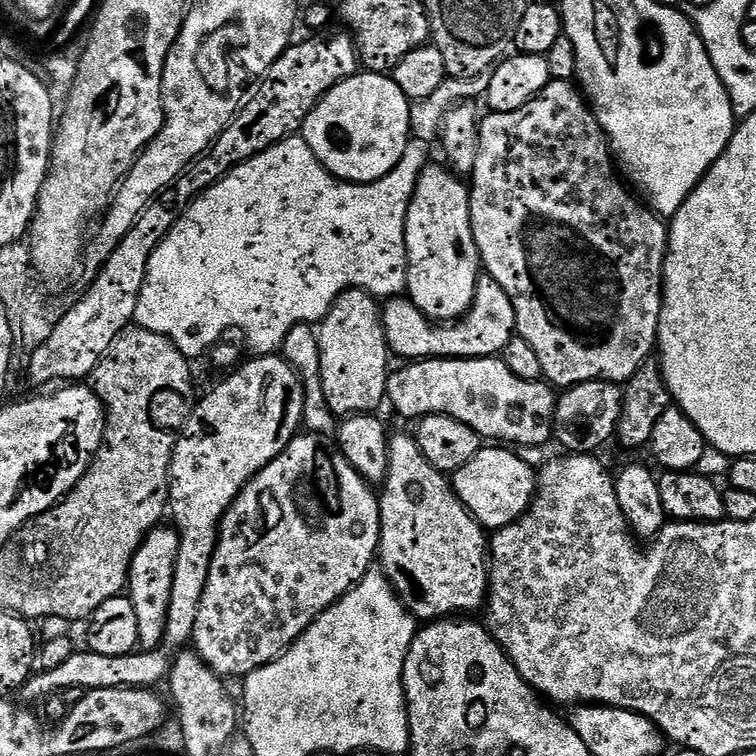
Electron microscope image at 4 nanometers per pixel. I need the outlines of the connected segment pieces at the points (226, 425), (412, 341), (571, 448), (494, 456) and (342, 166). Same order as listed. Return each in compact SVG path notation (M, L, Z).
M279 354L257 356L249 361L249 364L241 363L235 371L228 374L233 376L226 377L213 392L208 392L201 400L199 397L195 401L192 411L188 414L188 421L176 437L172 465L168 471L168 507L178 543L172 567L169 609L166 610L162 641L164 648L180 650L192 639L194 622L198 618L198 606L202 602L206 578L210 574L210 562L216 553L220 523L223 522L228 508L236 501L238 494L248 482L270 462L274 462L274 458L282 454L284 447L302 428L304 388L300 385L299 373L295 372Z
M481 275L476 282L476 293L465 316L455 322L433 322L423 316L407 298L392 298L383 305L384 338L391 355L405 356L408 362L435 358L438 360L477 360L487 356L499 357L506 342L517 335L514 306L506 298L506 290L490 275Z
M591 380L576 384L559 393L552 419L552 434L555 443L560 443L568 454L596 454L600 444L611 441L616 435L618 418L622 412L624 393L621 385L606 380Z
M484 446L466 466L451 473L453 494L485 530L510 526L527 512L536 496L537 469L532 469L516 452L519 451L508 446Z
M357 71L355 76L339 80L314 106L314 110L304 119L302 135L304 141L314 150L318 162L338 180L348 180L352 184L369 184L394 170L398 158L406 150L412 128L413 105L398 90L391 75L382 72Z

